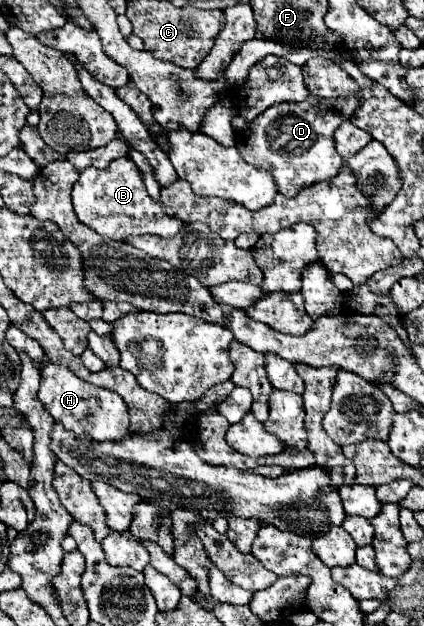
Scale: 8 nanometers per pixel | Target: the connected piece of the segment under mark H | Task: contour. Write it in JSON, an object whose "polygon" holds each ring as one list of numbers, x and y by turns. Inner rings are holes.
{"polygon":[[46,362,42,366,40,374,42,374,42,384,40,384,38,398,56,422,64,424,68,430,72,430,78,436,88,434,96,442,120,440,130,434,128,410,126,410,124,400,116,392,82,382,76,374,70,374,70,370,66,370,66,366,56,366,50,362]]}

